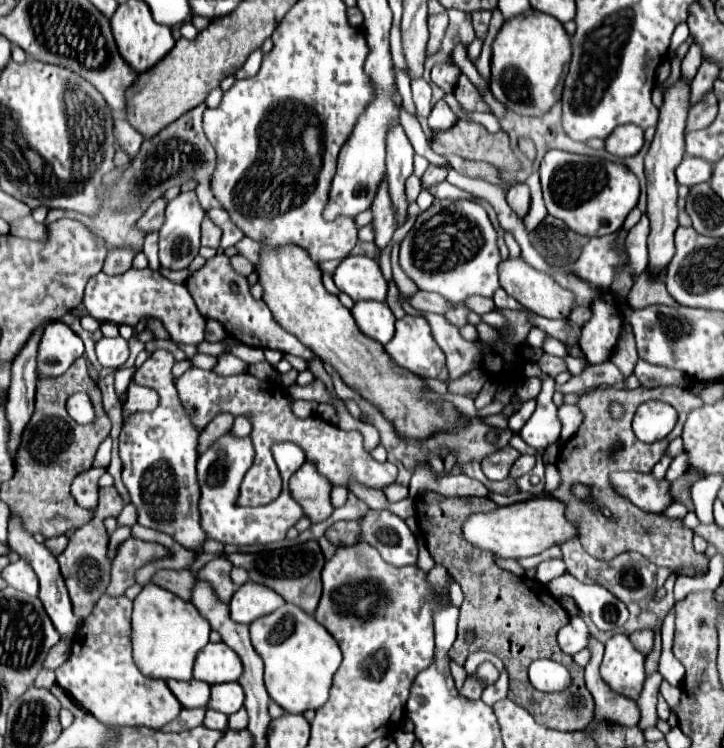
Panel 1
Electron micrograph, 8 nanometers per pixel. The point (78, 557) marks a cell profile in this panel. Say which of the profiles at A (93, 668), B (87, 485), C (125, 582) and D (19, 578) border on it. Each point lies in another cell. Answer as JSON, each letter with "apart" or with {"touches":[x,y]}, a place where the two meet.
{"A":{"touches":[93,607]},"B":{"touches":[98,497]},"C":{"touches":[109,577]},"D":"apart"}

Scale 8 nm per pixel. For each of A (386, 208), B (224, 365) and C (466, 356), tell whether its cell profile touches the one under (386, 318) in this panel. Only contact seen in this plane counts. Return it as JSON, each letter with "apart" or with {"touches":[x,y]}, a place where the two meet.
{"A":"apart","B":"apart","C":"apart"}

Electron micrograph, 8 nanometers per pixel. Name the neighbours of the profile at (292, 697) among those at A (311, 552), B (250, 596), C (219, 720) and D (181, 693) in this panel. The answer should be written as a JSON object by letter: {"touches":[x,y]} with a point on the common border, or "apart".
{"A":{"touches":[299,607]},"B":{"touches":[267,614]},"C":"apart","D":"apart"}

